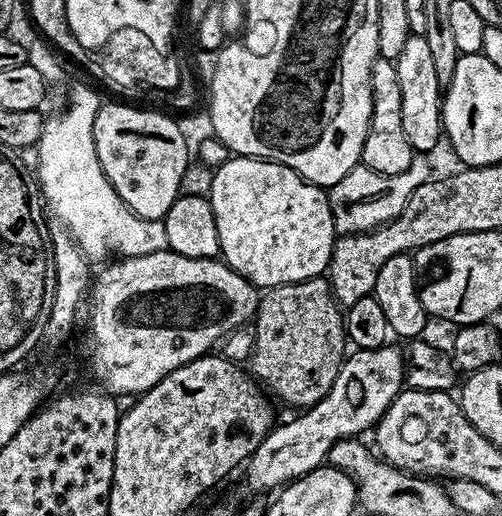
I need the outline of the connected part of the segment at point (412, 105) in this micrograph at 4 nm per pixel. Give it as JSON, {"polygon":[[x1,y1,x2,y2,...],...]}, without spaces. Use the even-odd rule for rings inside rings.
{"polygon":[[410,34,403,50,396,60,397,73,399,74,399,91,403,94,403,131,407,142,411,142,414,153,429,154,437,148,437,143,442,143,443,129,441,126,441,98,443,89,439,86,439,78,435,78,435,65,431,59,427,38]]}

